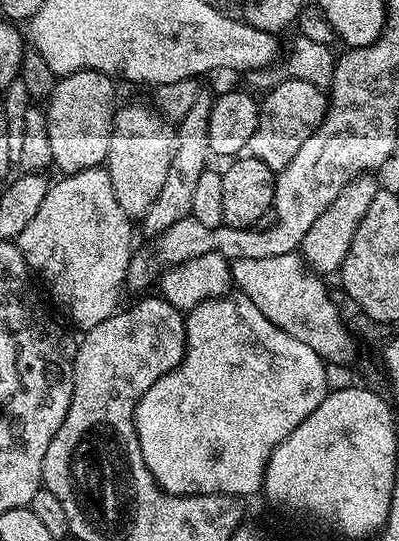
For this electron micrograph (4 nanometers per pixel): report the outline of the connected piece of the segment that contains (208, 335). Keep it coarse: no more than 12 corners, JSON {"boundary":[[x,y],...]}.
{"boundary":[[239,292],[136,406],[157,486],[248,482],[329,367]]}

